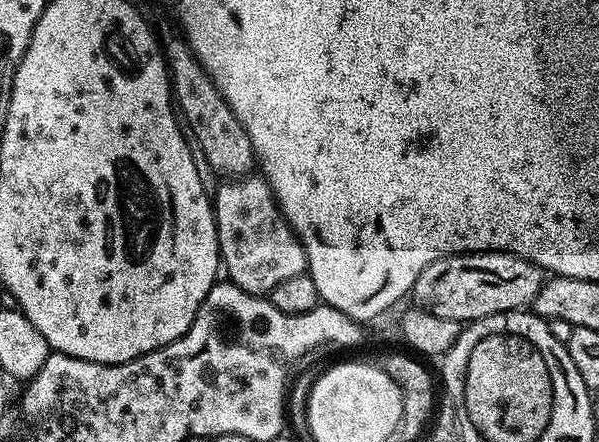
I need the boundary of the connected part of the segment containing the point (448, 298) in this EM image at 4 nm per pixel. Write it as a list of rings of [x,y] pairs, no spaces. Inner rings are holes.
[[[462,253],[432,261],[419,275],[419,279],[415,279],[411,297],[417,300],[414,302],[426,313],[443,319],[468,323],[483,319],[492,313],[508,313],[511,309],[526,306],[532,302],[533,296],[541,289],[542,284],[542,270],[524,261],[522,257],[515,257],[511,253]]]

